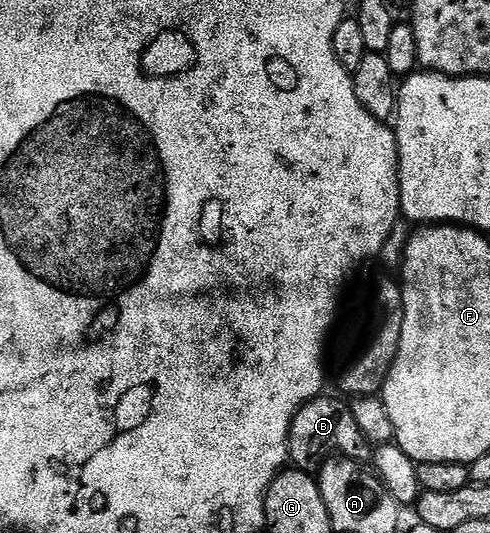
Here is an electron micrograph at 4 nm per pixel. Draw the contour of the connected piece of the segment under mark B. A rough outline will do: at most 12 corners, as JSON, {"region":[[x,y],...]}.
{"region":[[314,397],[290,424],[289,464],[317,474],[331,457],[369,462],[349,404]]}

